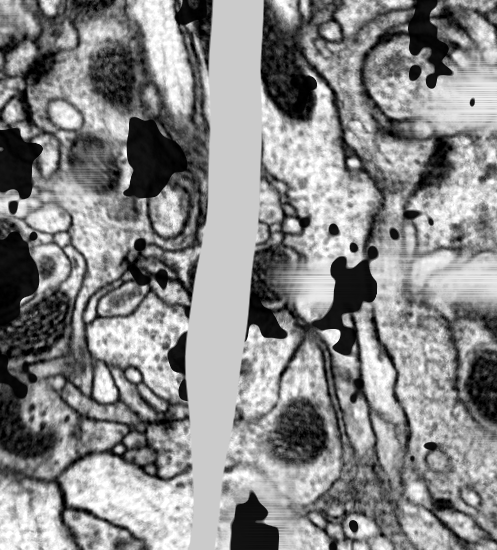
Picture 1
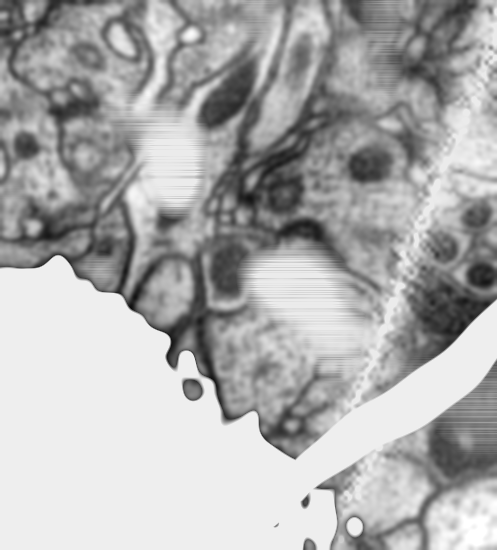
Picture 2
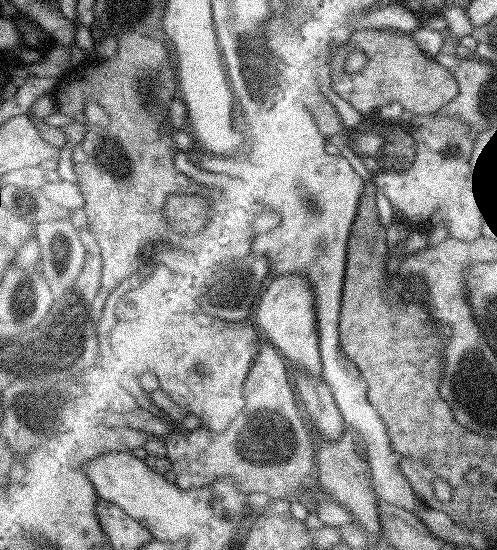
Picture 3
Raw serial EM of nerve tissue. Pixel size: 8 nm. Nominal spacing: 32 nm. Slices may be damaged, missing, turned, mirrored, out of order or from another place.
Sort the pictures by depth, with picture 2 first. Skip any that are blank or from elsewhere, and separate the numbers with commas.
2, 3, 1

